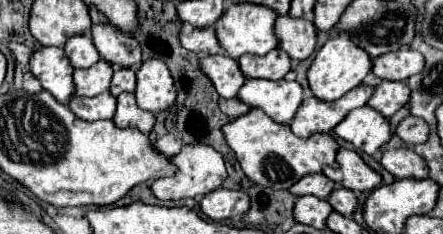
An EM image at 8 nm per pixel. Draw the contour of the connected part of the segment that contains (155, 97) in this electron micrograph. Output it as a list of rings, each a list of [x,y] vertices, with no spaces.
[[[148,58],[136,72],[136,102],[142,110],[162,112],[168,110],[176,100],[174,80],[170,78],[170,70],[158,58]]]

